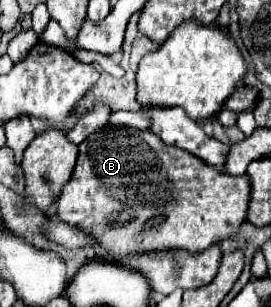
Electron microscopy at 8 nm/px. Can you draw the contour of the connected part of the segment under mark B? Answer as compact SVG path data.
M108 124L92 132L80 144L72 178L58 196L58 218L82 226L82 230L90 230L114 258L162 248L198 252L238 232L240 224L246 222L248 194L250 182L246 176L224 174L202 162L198 156L188 154L178 146L164 144L152 132Z

